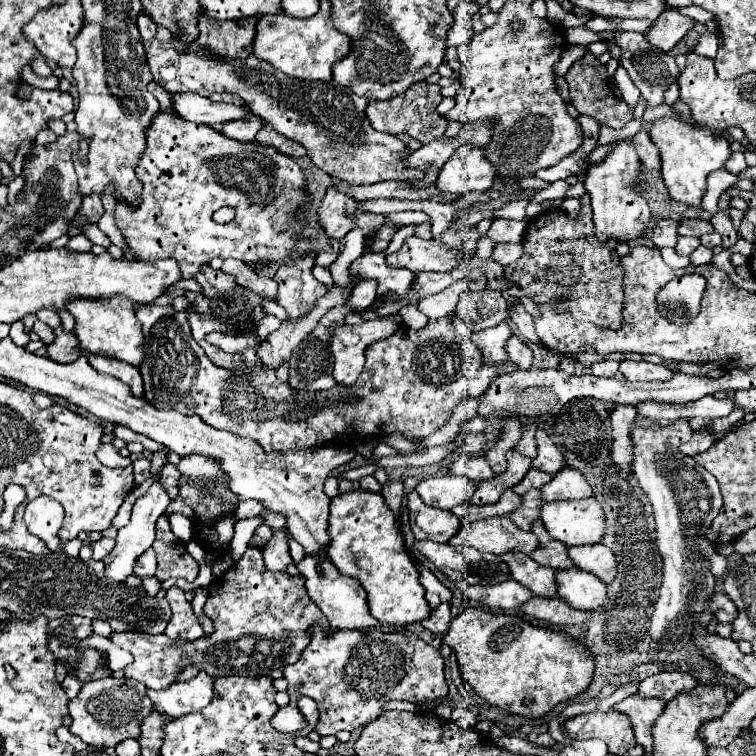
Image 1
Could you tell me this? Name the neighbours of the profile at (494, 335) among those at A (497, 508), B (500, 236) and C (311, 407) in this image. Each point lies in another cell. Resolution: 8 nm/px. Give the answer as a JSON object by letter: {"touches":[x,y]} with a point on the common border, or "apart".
{"A":"apart","B":"apart","C":{"touches":[482,354]}}

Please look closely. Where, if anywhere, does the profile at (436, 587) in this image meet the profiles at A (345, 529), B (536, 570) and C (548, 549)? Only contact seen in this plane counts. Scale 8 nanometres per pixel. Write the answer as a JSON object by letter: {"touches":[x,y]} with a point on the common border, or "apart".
{"A":{"touches":[424,589]},"B":"apart","C":"apart"}

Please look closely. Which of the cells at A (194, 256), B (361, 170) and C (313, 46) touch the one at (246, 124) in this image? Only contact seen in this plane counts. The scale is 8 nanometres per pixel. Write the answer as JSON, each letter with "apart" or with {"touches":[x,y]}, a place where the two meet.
{"A":{"touches":[235,139]},"B":{"touches":[258,117]},"C":"apart"}

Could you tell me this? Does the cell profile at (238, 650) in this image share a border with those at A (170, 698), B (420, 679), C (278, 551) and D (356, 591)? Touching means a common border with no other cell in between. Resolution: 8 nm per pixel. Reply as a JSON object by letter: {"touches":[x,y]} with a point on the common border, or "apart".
{"A":{"touches":[161,687]},"B":{"touches":[301,653]},"C":{"touches":[265,563]},"D":{"touches":[314,602]}}

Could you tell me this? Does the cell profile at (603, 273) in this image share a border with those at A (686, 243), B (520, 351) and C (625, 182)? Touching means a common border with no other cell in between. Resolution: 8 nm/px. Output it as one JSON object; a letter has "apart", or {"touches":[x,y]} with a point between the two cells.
{"A":"apart","B":"apart","C":{"touches":[593,223]}}

